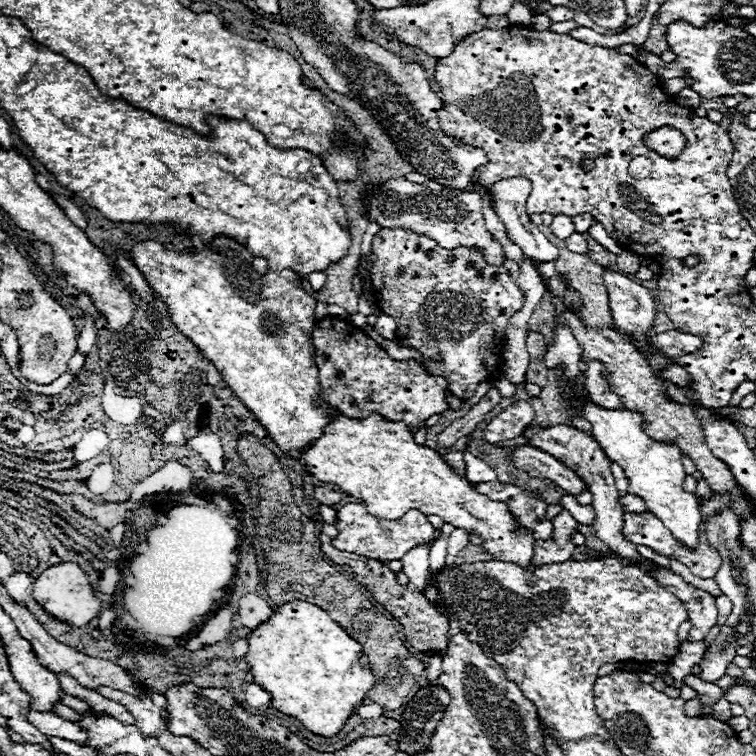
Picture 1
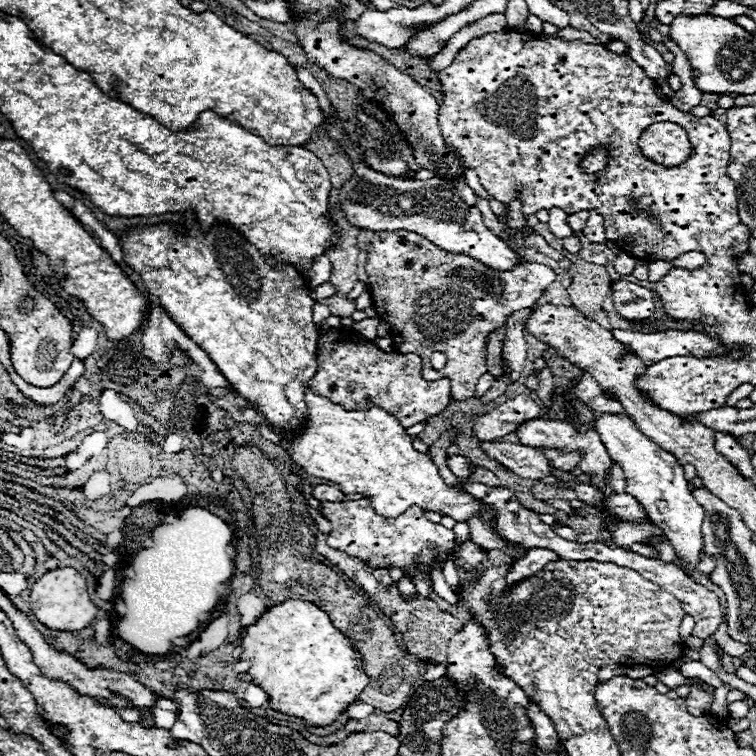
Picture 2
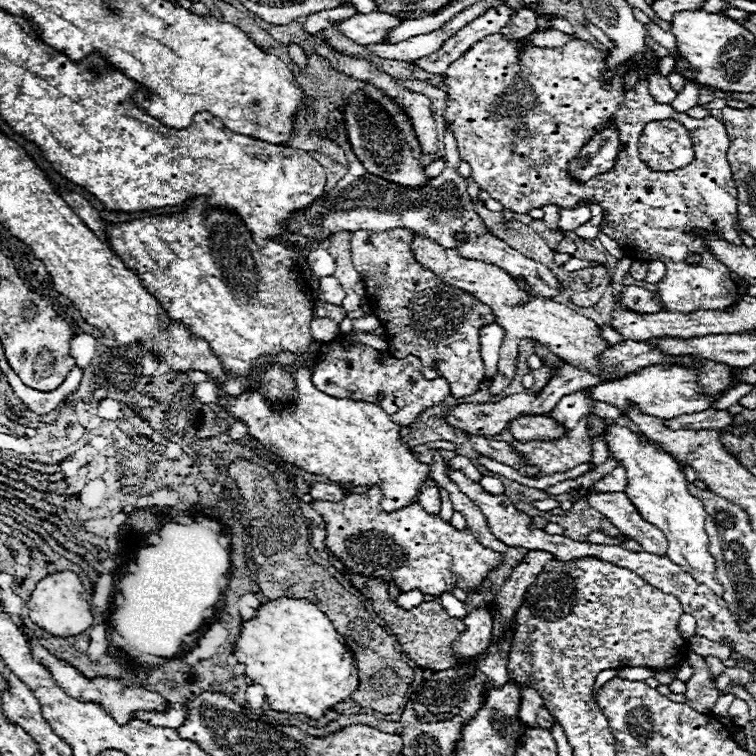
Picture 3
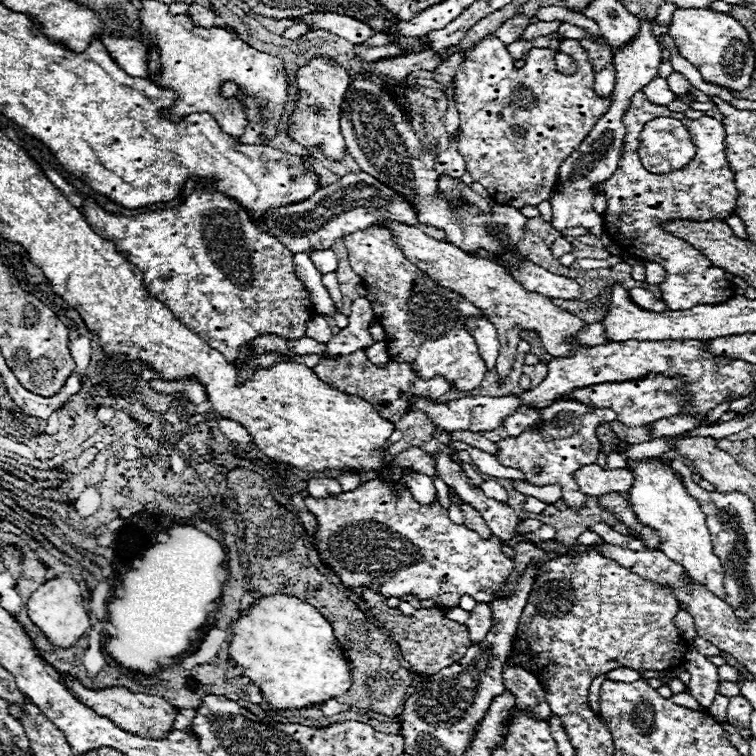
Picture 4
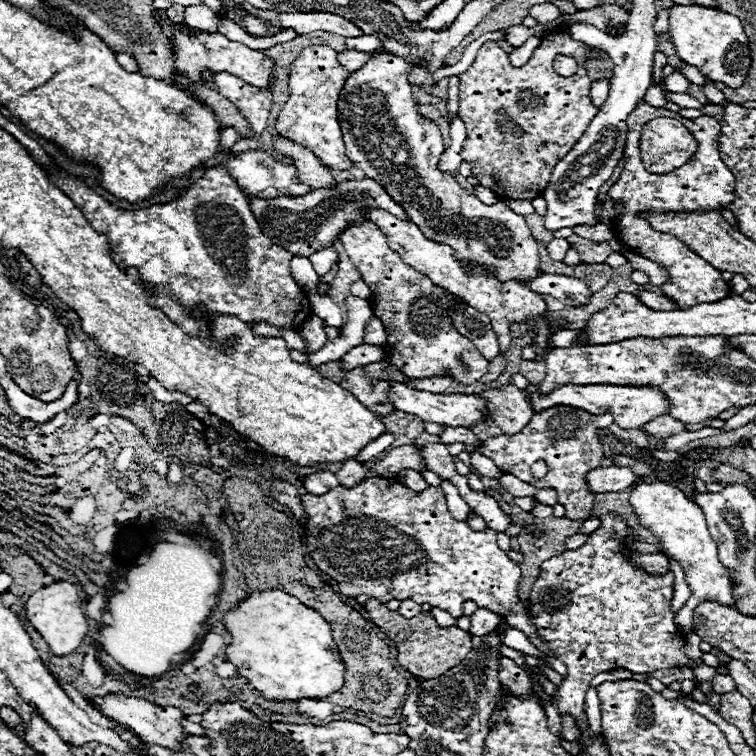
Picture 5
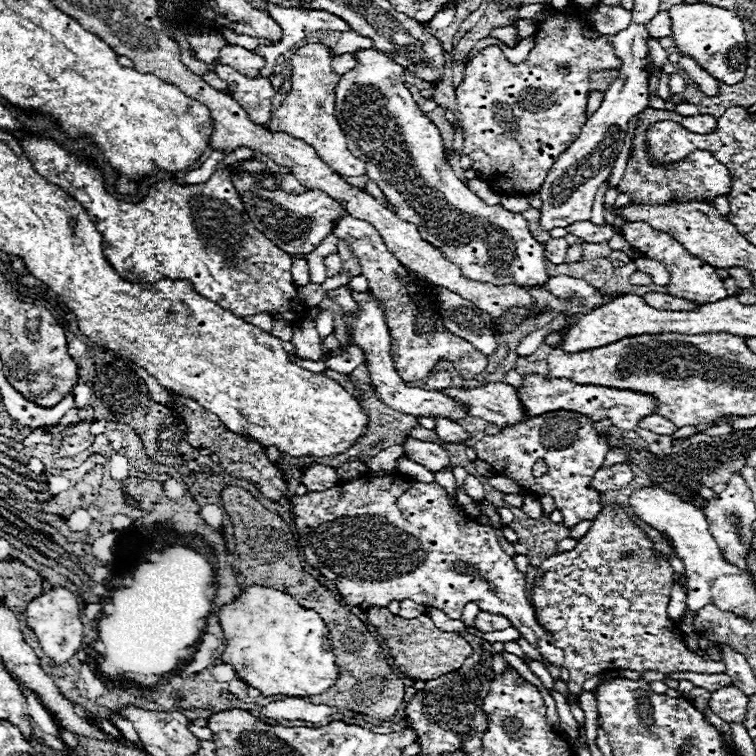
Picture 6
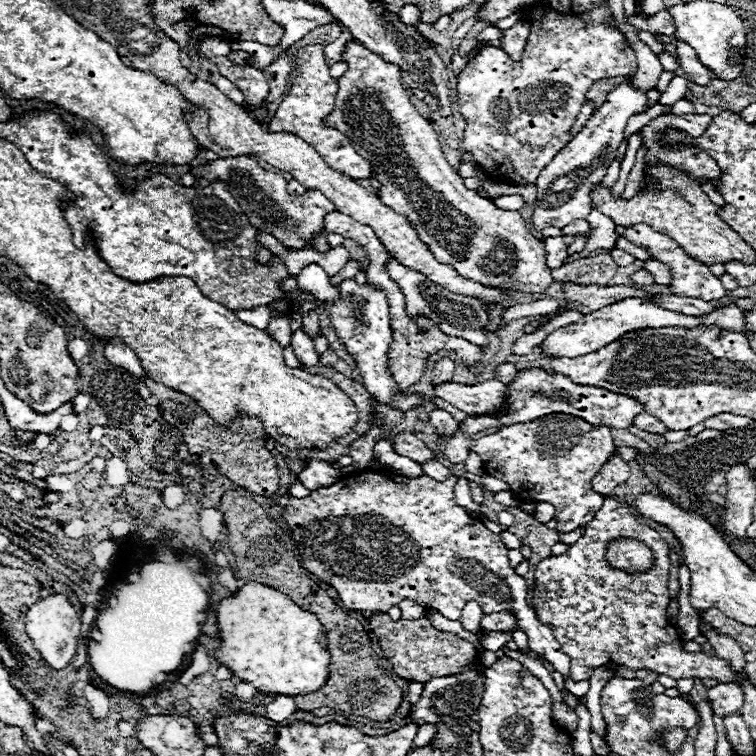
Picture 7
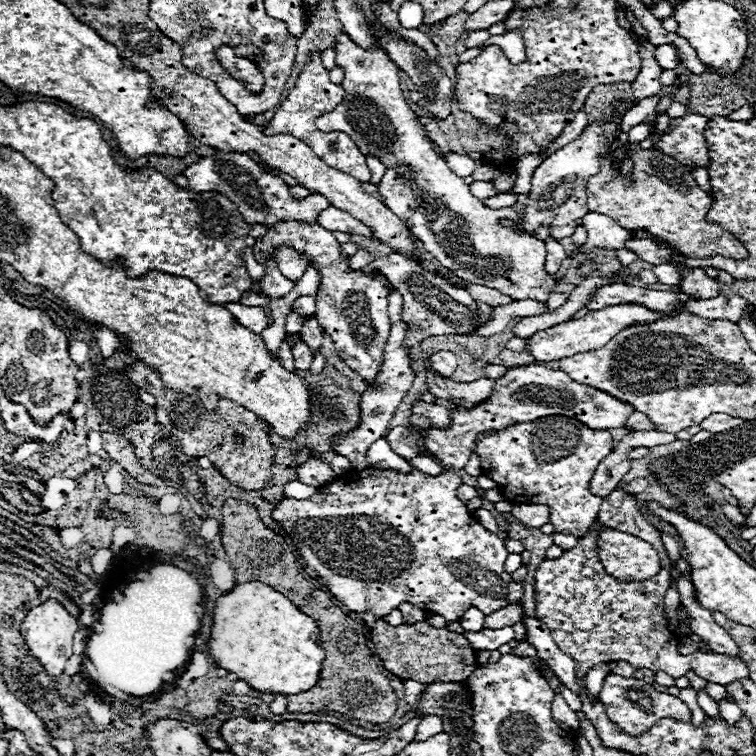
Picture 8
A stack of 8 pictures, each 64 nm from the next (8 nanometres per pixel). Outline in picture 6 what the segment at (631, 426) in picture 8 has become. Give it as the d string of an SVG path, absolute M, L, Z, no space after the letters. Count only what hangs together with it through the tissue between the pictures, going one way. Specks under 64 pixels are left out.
M656 414L646 416L644 420L640 420L638 426L640 426L640 428L646 428L646 430L650 430L650 432L654 432L654 434L664 434L664 436L670 436L672 432L678 430L678 428L676 428L674 424L670 424L666 418L656 416Z

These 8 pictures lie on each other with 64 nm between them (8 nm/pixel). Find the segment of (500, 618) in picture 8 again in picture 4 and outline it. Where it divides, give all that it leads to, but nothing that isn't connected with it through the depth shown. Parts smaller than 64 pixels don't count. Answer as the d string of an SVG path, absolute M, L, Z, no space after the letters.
M476 604L476 608L470 612L470 618L466 622L468 634L472 642L478 642L486 636L486 632L492 628L492 610L486 604Z

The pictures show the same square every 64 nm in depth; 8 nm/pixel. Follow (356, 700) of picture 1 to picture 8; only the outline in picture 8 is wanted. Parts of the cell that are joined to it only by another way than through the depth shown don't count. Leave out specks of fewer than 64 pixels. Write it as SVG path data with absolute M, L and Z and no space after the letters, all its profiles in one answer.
M244 582L236 584L230 592L222 594L214 602L214 624L210 630L208 650L214 662L234 674L238 680L244 680L250 688L270 694L300 694L310 690L320 676L324 650L318 644L320 630L314 620L302 614L286 596L262 582Z

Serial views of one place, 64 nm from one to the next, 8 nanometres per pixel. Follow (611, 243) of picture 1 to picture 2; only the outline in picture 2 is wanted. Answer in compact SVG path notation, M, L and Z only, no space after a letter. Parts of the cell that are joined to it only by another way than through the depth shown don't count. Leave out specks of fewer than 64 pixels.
M590 210L590 218L588 218L586 228L582 228L582 236L592 240L592 242L600 242L600 244L606 240L604 220L602 220L602 216L596 210Z

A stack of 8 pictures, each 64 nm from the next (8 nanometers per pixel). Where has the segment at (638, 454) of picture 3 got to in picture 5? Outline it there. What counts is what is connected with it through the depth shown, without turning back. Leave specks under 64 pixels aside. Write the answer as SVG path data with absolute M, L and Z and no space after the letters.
M656 480L656 482L640 482L638 486L634 486L630 492L630 506L632 506L632 512L638 516L640 524L650 528L654 536L660 538L664 552L676 558L686 572L686 582L688 582L692 596L688 598L684 608L674 616L674 622L680 630L684 630L686 634L692 630L694 608L696 604L704 600L716 600L718 604L734 606L734 598L732 598L734 580L728 568L724 568L722 562L718 560L716 542L712 540L708 532L704 514L698 504L688 500L678 488Z

